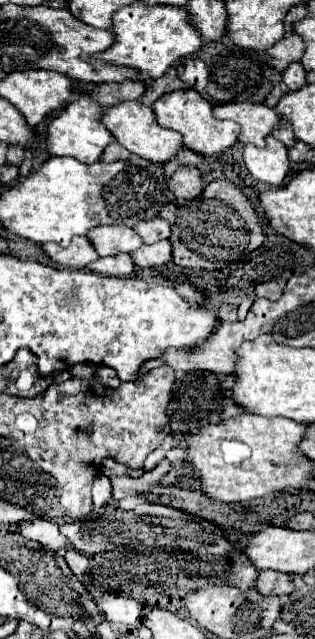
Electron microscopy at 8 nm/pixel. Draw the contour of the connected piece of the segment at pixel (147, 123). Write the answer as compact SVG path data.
M128 100L128 102L122 102L122 104L116 104L116 106L110 106L106 108L104 112L104 118L102 118L104 126L114 134L116 142L120 142L126 150L130 150L132 154L138 154L142 158L148 158L152 162L158 162L158 164L166 164L170 162L178 152L184 150L184 142L180 138L180 134L160 126L156 122L156 116L152 114L152 108L142 104L140 100Z

